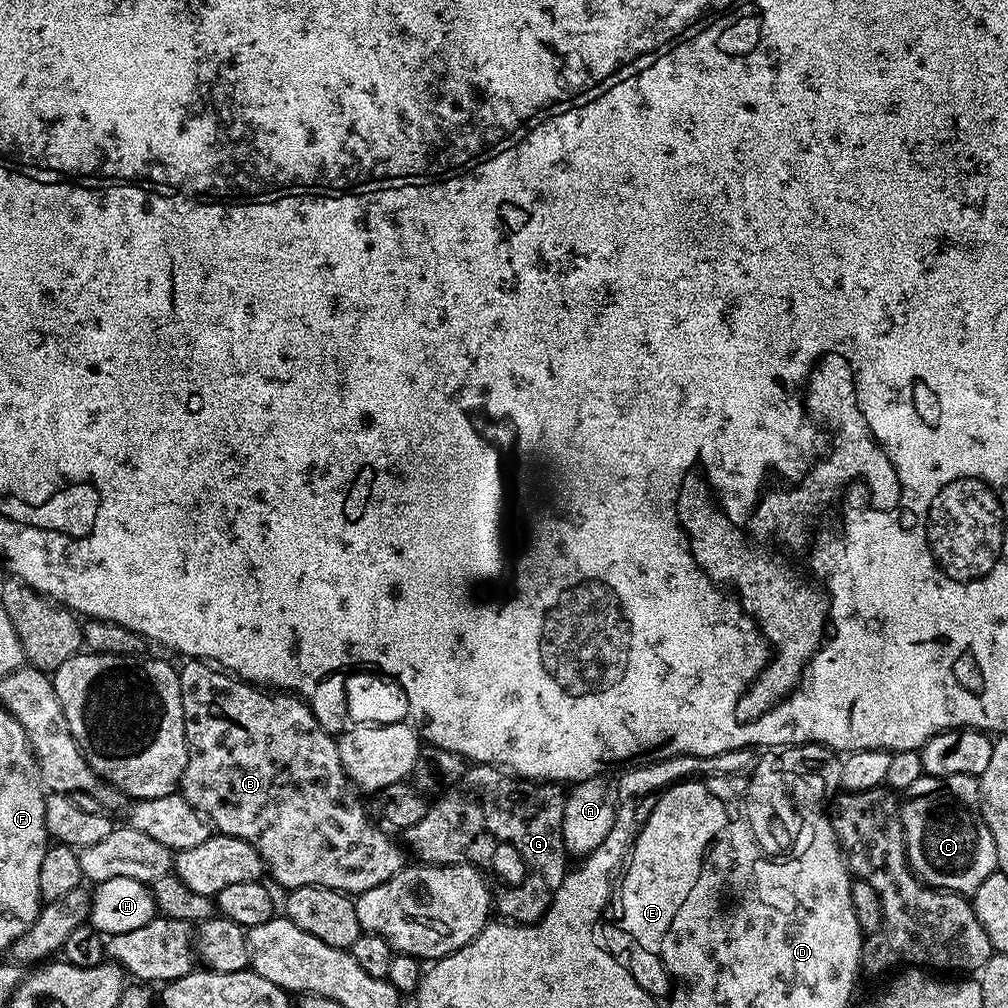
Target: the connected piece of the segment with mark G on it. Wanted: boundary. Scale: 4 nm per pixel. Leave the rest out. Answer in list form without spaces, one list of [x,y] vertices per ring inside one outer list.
[[[478,764],[469,767],[461,780],[454,786],[450,786],[450,790],[439,793],[429,803],[425,816],[416,823],[415,826],[403,829],[403,843],[406,845],[407,851],[417,856],[420,864],[471,864],[480,869],[485,877],[490,881],[492,889],[492,902],[497,913],[501,912],[501,917],[507,918],[509,921],[517,924],[534,924],[537,920],[541,920],[546,914],[546,910],[552,904],[554,894],[558,890],[558,886],[562,886],[565,876],[570,871],[570,860],[564,851],[564,839],[562,838],[562,818],[564,817],[564,798],[566,792],[561,785],[551,782],[537,782],[534,780],[525,780],[517,778],[515,775],[509,774],[505,769],[494,764]]]

